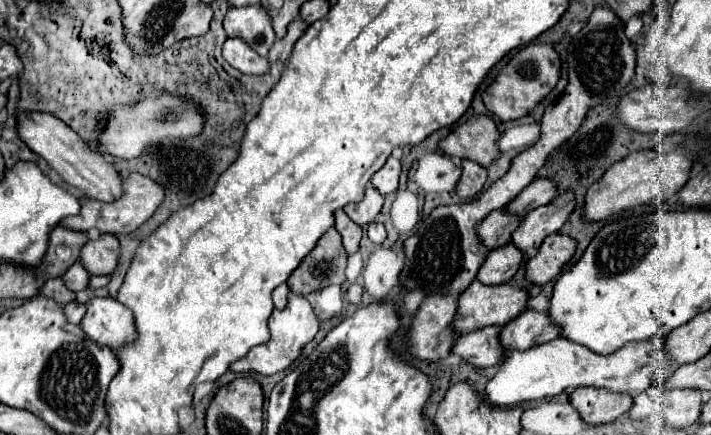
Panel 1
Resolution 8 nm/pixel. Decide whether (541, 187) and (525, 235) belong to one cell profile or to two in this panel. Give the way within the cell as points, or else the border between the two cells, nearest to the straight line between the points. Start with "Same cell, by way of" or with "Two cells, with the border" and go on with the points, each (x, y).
Two cells, with the border (522, 218), (529, 211), (543, 205), (548, 205), (558, 194)

